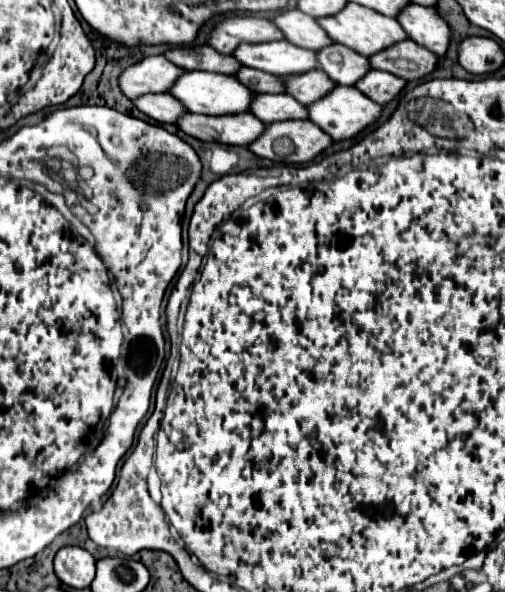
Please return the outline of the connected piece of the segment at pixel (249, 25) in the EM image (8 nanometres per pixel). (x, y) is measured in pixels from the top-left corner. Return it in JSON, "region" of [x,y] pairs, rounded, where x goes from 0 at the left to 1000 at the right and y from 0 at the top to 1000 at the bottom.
{"region":[[[453,27],[426,41],[410,74],[434,91],[453,91],[473,71],[537,71],[552,64],[560,64],[560,57],[552,57],[552,51],[545,51],[525,30]]]}

